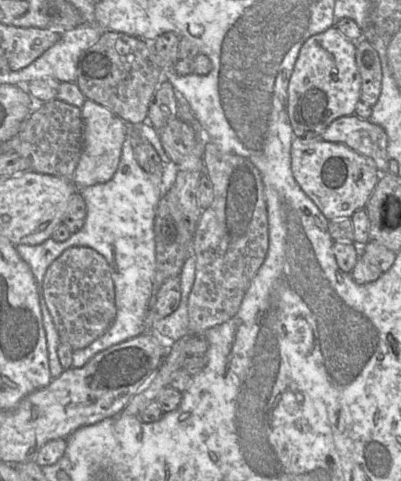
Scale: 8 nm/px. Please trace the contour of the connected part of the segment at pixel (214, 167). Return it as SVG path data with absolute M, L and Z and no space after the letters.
M211 142L204 144L202 161L213 184L213 200L202 211L192 242L196 272L188 298L191 335L203 334L237 313L269 247L267 205L259 170L247 158L224 152Z

